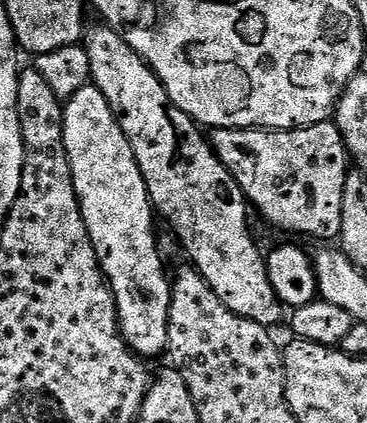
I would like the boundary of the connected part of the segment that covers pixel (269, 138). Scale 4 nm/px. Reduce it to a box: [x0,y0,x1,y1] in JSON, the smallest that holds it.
[211,120,349,243]

